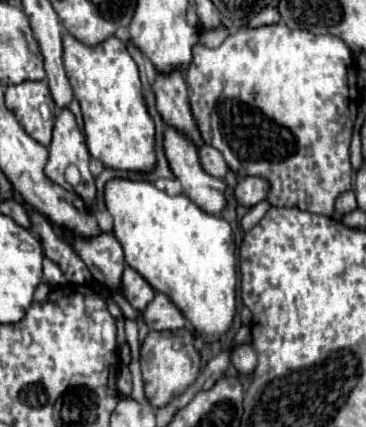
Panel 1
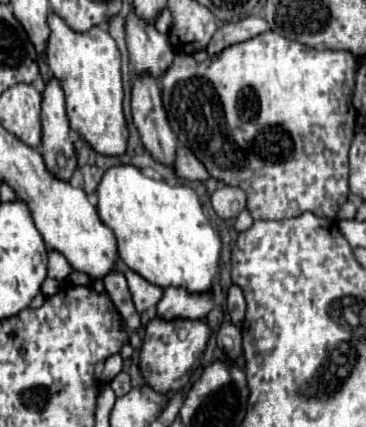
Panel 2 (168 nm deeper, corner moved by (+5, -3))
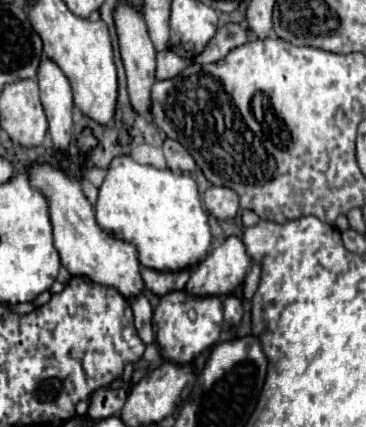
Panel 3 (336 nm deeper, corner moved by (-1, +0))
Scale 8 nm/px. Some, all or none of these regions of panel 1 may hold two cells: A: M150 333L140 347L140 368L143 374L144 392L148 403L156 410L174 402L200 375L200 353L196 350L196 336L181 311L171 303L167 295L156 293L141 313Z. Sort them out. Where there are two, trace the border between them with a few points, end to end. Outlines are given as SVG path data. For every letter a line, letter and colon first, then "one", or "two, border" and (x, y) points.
A: two, border (188, 326), (180, 327), (177, 330), (150, 331)

